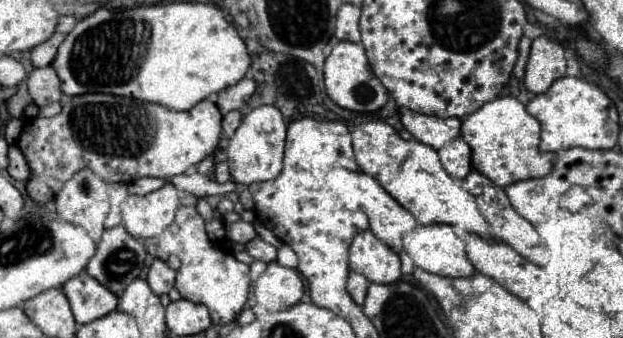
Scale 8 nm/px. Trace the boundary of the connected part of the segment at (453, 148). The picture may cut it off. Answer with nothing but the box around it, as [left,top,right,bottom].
[437,139,473,179]

